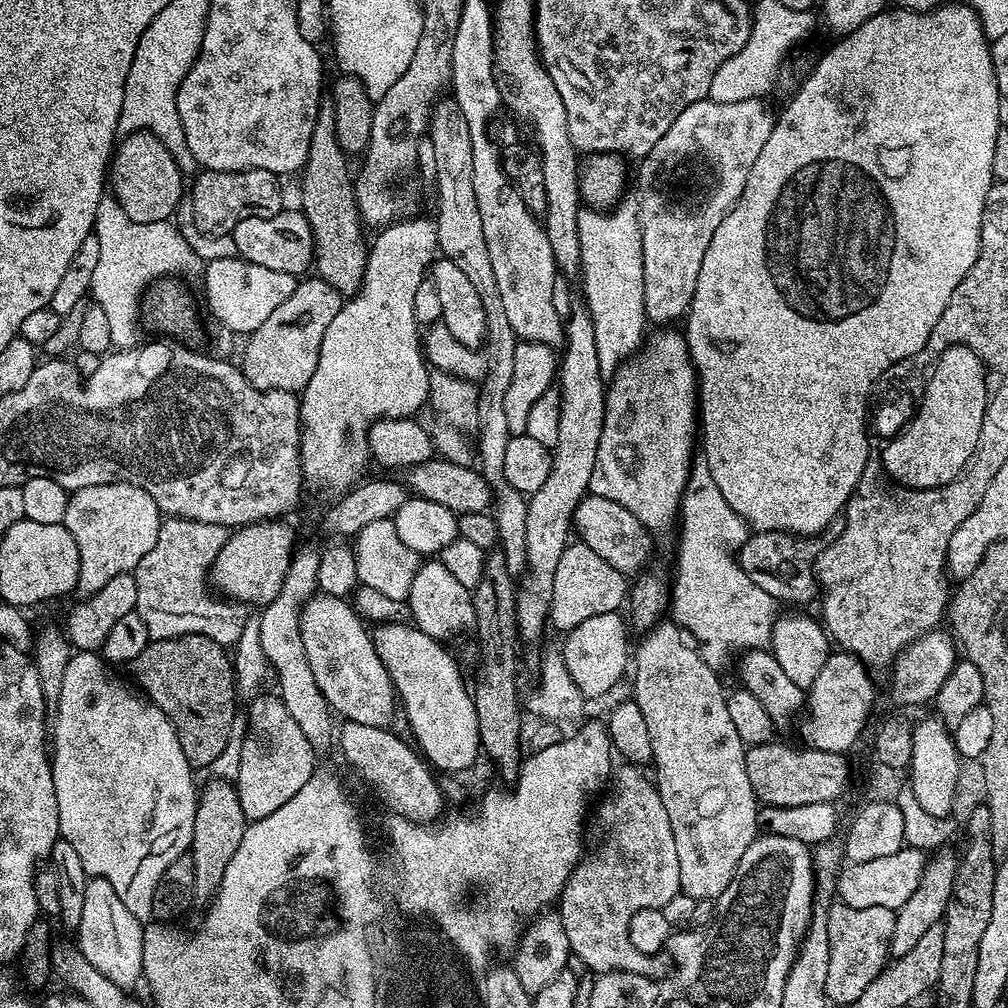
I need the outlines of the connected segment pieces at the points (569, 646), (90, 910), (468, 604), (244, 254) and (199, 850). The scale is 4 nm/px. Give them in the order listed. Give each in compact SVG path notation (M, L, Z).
M611 612L610 614L594 614L594 618L586 618L582 626L578 626L572 632L563 637L564 648L562 655L566 662L566 670L570 670L570 678L580 687L580 692L589 701L596 700L599 696L604 696L620 679L624 676L624 671L630 668L630 644L628 648L628 632L626 620L620 612Z
M91 877L86 886L82 915L76 929L76 945L80 953L100 974L105 974L115 985L132 990L143 977L142 946L144 945L143 923L126 909L114 886L105 879Z
M438 558L425 559L414 574L406 601L406 607L412 611L411 623L430 634L430 638L441 642L449 642L455 636L464 636L467 632L469 635L476 627L472 594L473 589L462 586L462 582L458 582L458 578L454 578Z
M285 210L274 214L274 218L242 218L230 234L230 241L236 247L235 255L267 269L286 271L292 275L304 274L302 272L310 268L314 260L312 231L303 211L295 211Z
M212 778L209 781L209 784L205 788L203 785L198 792L190 849L194 862L195 903L201 906L207 905L215 897L222 882L222 874L226 874L226 866L230 866L230 858L234 858L234 850L238 850L239 844L242 843L242 834L249 825L242 812L242 806L239 805L235 783L224 778Z

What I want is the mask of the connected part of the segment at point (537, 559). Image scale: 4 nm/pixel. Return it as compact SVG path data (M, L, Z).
M577 306L572 313L567 313L564 338L562 355L558 360L558 391L560 394L558 438L551 449L550 478L546 478L544 485L527 497L526 562L528 567L522 576L524 582L519 583L516 593L516 627L521 641L536 640L543 634L544 627L546 629L549 627L548 611L552 605L552 595L554 594L554 573L558 571L558 562L562 562L562 554L570 543L568 532L570 536L574 528L572 516L576 513L576 508L581 500L589 495L590 474L594 474L594 458L598 458L598 438L602 438L602 426L604 425L606 378L598 370L598 346L594 343L594 322L587 308Z

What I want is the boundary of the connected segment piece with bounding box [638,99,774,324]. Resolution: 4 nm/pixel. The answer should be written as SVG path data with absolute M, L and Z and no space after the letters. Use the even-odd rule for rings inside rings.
M763 99L694 102L639 161L644 311L651 323L670 324L687 313L710 238L742 198L746 178L770 138L774 112L764 103Z

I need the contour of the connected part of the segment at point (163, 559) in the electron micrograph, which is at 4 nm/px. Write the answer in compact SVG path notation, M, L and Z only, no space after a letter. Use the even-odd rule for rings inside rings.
M168 518L161 523L158 542L138 562L134 573L138 586L135 612L146 622L152 640L202 634L219 644L234 646L242 638L242 630L250 618L249 609L221 598L210 587L211 566L229 535L229 529L210 522Z

